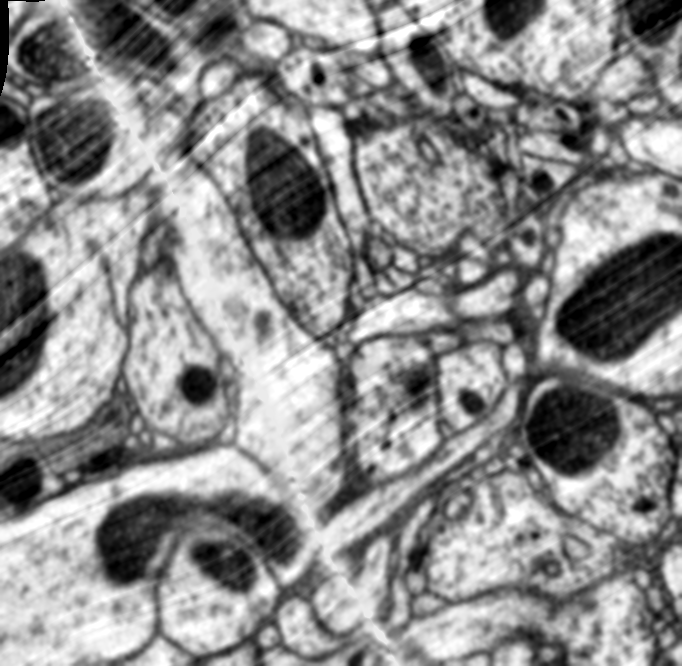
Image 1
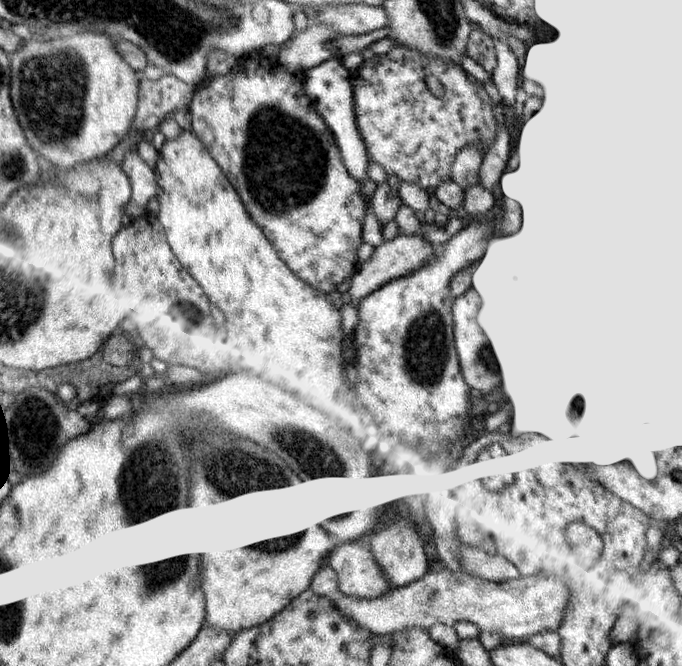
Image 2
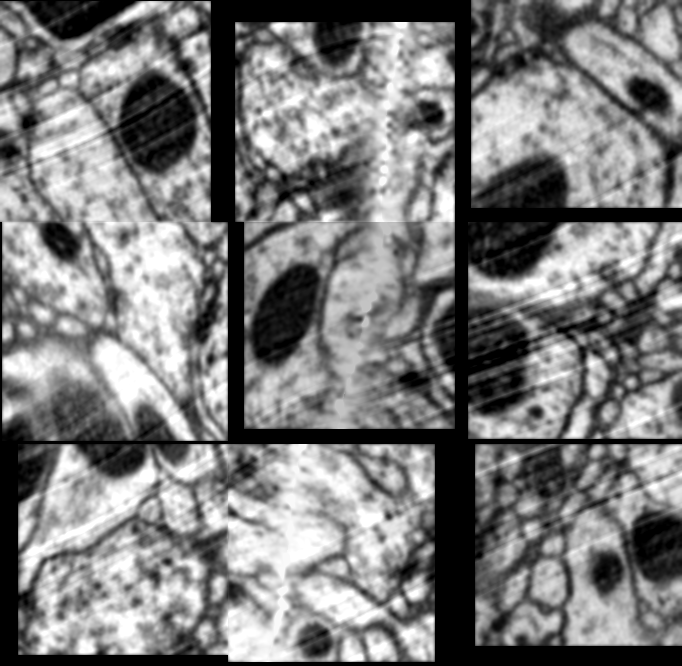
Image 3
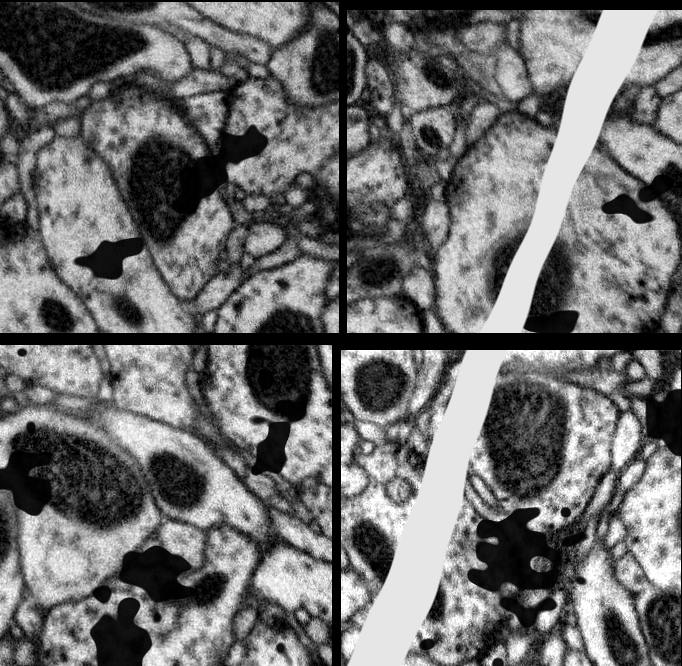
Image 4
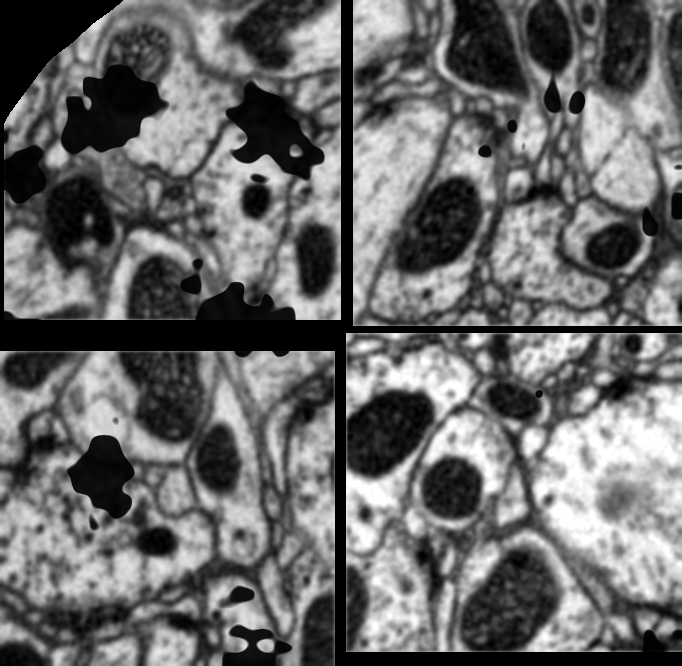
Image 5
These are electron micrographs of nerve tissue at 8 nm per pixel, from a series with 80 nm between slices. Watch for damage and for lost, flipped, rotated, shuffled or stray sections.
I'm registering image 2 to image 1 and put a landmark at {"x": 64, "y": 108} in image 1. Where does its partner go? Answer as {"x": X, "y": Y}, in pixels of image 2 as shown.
{"x": 43, "y": 48}

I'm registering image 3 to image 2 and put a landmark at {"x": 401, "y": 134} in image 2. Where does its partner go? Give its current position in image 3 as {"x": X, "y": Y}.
{"x": 284, "y": 128}

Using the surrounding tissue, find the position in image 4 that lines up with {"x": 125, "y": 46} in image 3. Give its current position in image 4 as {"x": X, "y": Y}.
{"x": 125, "y": 97}

